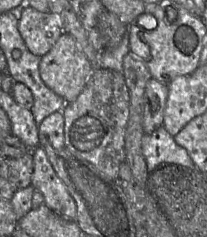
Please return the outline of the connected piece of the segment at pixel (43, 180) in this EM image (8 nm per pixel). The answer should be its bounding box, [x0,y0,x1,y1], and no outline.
[32,147,76,221]

